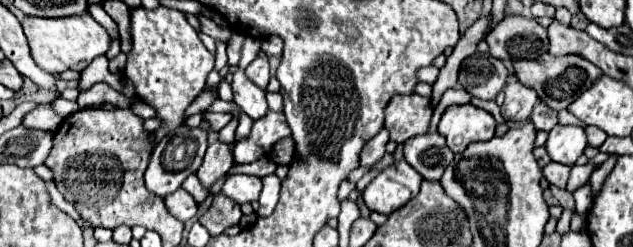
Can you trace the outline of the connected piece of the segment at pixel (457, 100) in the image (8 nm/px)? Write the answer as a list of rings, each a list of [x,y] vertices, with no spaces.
[[[449,88],[449,90],[443,94],[441,102],[435,106],[433,118],[441,118],[441,114],[445,112],[445,108],[451,106],[451,104],[467,104],[467,102],[469,102],[469,94],[467,94],[465,90],[461,90],[461,88]]]

